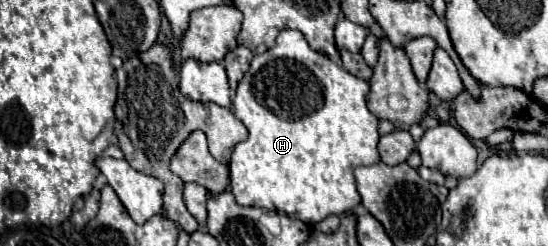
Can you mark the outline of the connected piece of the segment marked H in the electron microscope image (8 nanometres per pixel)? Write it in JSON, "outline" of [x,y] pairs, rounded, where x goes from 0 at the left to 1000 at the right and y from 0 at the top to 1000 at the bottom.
{"outline":[[[518,118],[507,159],[504,159],[504,183],[493,191],[489,207],[467,224],[460,240],[460,264],[453,280],[453,297],[438,321],[434,337],[434,362],[431,362],[431,394],[427,394],[427,467],[449,508],[453,524],[453,565],[434,581],[427,598],[427,622],[420,638],[420,663],[416,663],[416,687],[420,687],[420,760],[423,760],[423,785],[434,817],[434,833],[445,833],[445,841],[474,841],[474,850],[489,850],[489,858],[511,858],[533,890],[547,890],[562,915],[580,915],[591,882],[613,866],[613,874],[628,874],[635,858],[642,858],[650,833],[657,833],[657,801],[653,801],[653,776],[650,776],[650,736],[646,736],[646,687],[653,671],[679,671],[679,663],[690,663],[693,638],[690,638],[690,484],[672,451],[668,435],[668,378],[675,370],[672,337],[664,321],[653,321],[646,313],[642,297],[635,297],[628,272],[613,264],[609,248],[602,248],[595,224],[566,199],[566,183],[558,183],[558,159],[551,150],[551,134],[544,126],[533,126],[533,118]]]}

